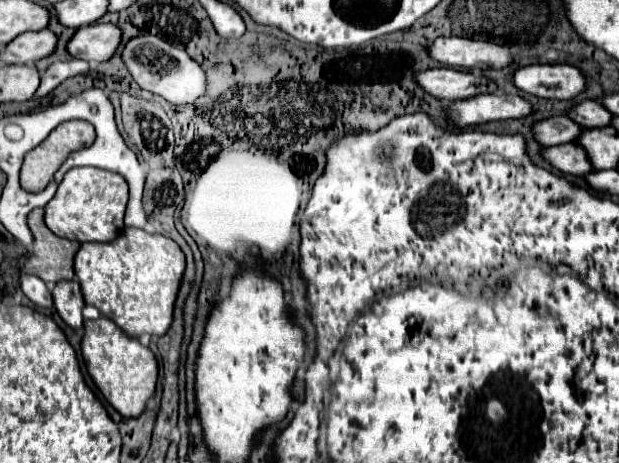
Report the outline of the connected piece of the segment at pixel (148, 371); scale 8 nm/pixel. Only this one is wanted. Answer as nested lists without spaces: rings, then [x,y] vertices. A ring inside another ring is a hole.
[[[103,316],[97,320],[85,320],[81,356],[103,398],[119,410],[119,414],[139,416],[143,412],[145,402],[153,396],[157,384],[157,360],[149,348],[141,346],[135,338],[129,338],[119,326],[115,326],[115,322]]]

